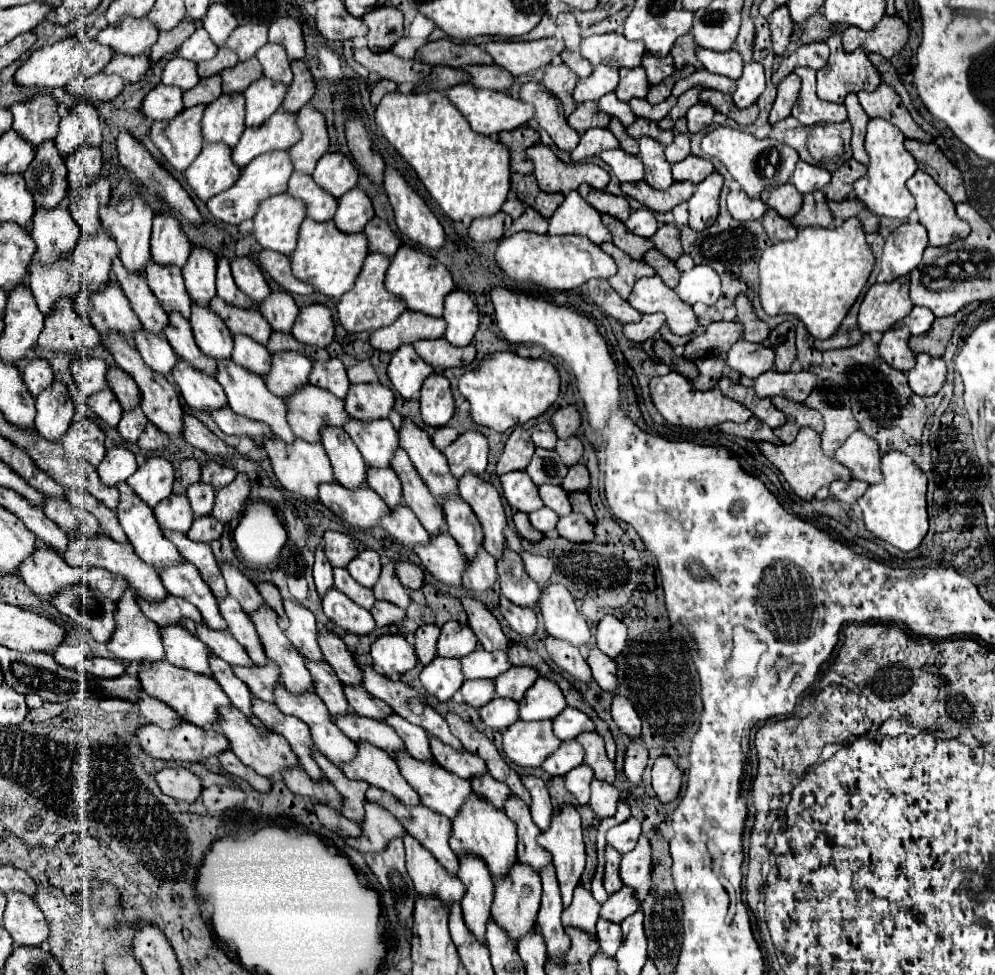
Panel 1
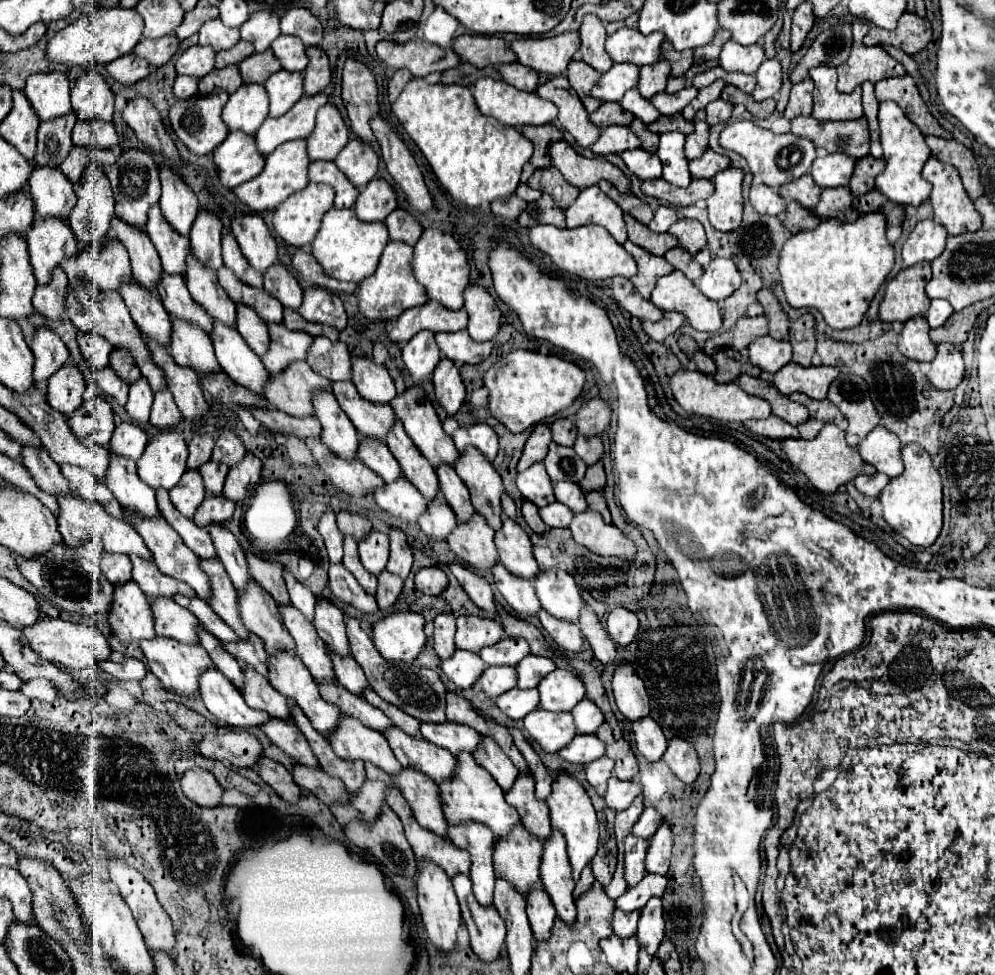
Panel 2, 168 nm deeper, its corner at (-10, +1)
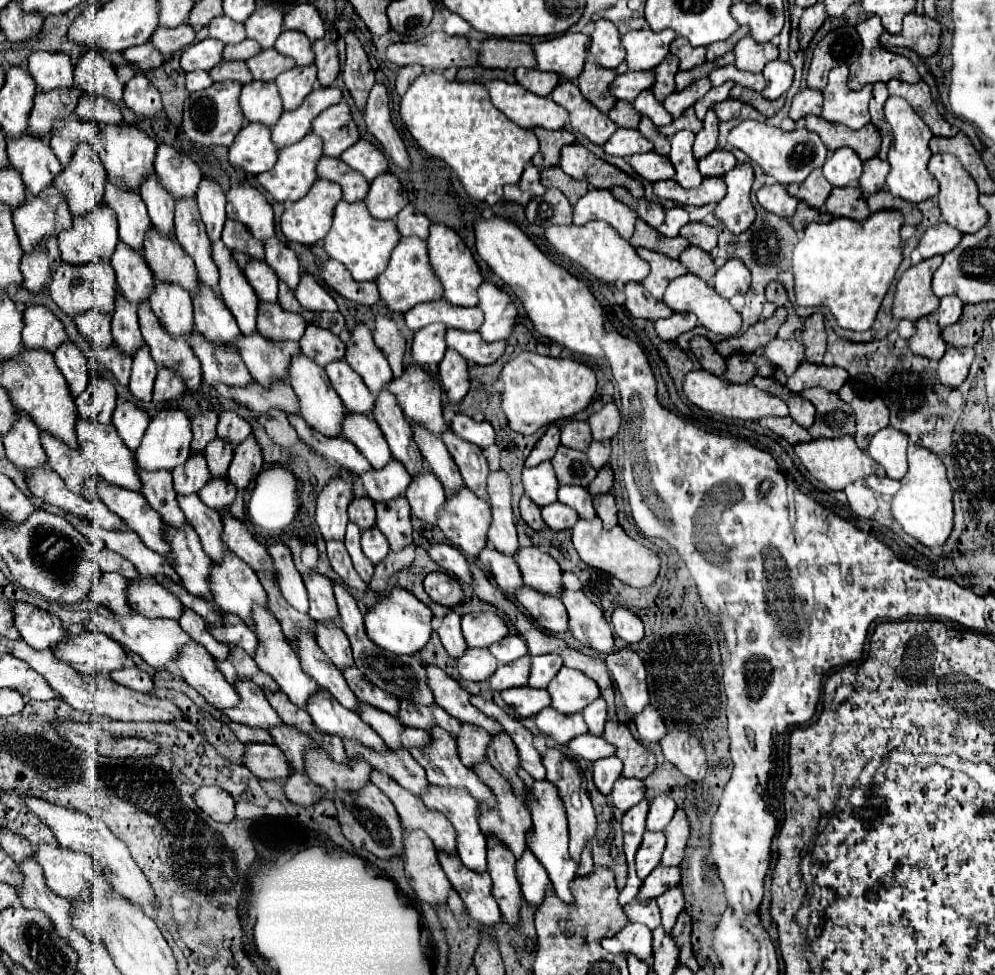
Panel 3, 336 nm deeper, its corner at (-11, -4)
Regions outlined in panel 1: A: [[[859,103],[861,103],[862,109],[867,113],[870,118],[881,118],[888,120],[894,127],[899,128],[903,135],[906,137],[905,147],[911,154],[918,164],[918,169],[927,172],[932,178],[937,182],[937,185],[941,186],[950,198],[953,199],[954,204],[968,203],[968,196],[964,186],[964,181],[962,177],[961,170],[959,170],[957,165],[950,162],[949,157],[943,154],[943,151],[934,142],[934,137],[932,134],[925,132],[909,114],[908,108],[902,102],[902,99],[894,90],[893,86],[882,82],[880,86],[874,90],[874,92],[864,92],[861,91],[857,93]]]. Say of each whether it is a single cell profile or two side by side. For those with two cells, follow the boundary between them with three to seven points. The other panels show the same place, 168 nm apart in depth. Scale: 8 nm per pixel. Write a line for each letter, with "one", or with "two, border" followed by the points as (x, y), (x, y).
A: two, border (906, 139), (913, 138), (920, 141), (933, 142)

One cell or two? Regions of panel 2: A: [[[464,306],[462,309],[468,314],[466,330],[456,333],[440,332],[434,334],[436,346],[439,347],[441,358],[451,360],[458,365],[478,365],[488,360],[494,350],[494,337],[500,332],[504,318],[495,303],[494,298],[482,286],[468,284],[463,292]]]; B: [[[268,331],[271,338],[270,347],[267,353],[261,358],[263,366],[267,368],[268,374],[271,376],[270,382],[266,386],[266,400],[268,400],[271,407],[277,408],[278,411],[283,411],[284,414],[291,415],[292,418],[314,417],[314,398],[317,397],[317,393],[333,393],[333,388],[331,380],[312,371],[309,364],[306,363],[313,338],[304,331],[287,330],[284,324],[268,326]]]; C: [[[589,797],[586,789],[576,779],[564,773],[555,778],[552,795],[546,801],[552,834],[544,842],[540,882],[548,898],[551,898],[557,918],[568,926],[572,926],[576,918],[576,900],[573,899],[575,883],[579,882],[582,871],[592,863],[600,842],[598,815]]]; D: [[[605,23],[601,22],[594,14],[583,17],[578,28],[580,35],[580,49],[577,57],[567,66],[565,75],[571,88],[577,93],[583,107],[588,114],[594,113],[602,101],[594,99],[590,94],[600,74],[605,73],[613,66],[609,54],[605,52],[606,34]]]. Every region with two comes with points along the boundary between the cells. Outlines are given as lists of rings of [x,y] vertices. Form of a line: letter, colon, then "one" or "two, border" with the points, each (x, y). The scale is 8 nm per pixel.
A: two, border (466, 330), (475, 341), (492, 341)
B: two, border (305, 360), (294, 361), (287, 369), (271, 377)
C: two, border (552, 830), (563, 837), (571, 876), (576, 881)
D: two, border (578, 58), (589, 65), (600, 73)

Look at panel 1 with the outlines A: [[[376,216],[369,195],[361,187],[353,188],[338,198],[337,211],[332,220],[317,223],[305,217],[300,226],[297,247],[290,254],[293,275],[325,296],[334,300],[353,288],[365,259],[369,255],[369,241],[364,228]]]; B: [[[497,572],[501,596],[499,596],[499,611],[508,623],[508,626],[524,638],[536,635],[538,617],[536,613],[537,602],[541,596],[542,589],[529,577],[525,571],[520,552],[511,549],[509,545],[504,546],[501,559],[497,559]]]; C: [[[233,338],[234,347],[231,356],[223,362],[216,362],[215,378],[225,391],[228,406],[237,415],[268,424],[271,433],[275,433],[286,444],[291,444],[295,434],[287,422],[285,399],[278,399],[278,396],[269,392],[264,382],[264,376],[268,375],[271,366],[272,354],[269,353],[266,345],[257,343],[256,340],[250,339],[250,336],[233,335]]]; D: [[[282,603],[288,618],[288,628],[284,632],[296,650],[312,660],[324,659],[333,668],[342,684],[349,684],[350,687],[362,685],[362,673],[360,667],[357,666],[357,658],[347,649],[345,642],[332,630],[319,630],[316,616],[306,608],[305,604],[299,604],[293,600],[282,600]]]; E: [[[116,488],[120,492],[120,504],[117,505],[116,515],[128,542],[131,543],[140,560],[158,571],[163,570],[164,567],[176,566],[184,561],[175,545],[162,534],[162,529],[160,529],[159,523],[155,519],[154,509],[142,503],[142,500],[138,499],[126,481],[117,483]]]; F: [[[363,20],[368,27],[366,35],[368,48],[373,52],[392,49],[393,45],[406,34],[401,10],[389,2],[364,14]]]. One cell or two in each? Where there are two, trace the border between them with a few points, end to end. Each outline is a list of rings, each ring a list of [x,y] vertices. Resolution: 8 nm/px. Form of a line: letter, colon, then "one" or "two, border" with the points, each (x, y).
A: two, border (333, 219), (336, 227), (347, 234), (357, 231), (363, 232)
B: two, border (501, 595), (521, 606), (535, 609)
C: two, border (229, 357), (246, 370), (263, 377)
D: two, border (319, 630), (316, 633), (316, 642), (323, 658)
E: one
F: one

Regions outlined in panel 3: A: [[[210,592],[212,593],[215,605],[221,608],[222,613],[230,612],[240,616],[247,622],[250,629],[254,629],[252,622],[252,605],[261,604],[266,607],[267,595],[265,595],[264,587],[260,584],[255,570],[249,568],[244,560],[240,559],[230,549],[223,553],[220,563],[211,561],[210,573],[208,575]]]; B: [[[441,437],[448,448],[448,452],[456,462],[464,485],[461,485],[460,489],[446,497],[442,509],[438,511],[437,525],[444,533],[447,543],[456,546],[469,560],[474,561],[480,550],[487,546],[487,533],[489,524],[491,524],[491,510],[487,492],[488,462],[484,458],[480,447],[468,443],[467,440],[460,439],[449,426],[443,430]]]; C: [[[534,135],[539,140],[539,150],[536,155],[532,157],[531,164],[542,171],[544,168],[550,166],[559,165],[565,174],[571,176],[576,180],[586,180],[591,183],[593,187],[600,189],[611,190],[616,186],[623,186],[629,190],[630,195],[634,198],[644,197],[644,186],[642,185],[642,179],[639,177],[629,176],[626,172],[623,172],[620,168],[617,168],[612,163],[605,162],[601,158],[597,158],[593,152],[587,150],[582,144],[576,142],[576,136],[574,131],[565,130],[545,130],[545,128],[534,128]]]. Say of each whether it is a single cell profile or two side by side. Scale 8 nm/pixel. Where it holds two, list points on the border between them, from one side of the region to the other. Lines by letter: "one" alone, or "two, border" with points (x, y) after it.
A: one
B: two, border (464, 485), (476, 494), (488, 501)
C: two, border (575, 142), (565, 144), (560, 149), (559, 164)

